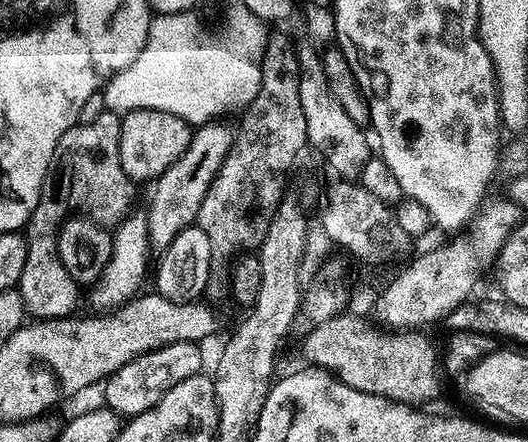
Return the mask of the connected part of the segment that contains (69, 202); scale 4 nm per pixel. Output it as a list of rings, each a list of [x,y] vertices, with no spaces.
[[[61,136],[58,145],[54,148],[47,176],[43,180],[39,204],[31,212],[24,227],[27,260],[16,290],[23,298],[25,311],[31,317],[60,319],[71,315],[77,309],[75,306],[78,302],[80,286],[68,276],[68,271],[62,266],[55,248],[55,240],[59,235],[60,225],[70,215],[78,213],[87,216],[91,212],[92,208],[88,208],[88,168],[72,168],[72,160],[64,156],[64,137]]]

